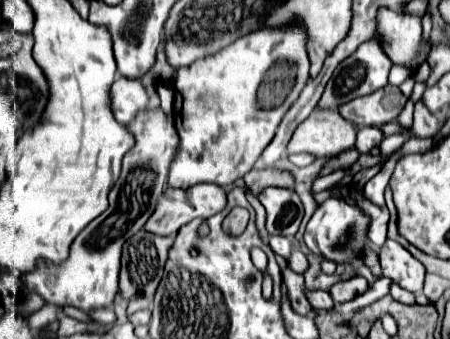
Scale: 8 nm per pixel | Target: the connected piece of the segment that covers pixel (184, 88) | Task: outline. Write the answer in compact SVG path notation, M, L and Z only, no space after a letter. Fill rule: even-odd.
M288 25L286 29L258 29L210 57L178 69L174 79L174 115L176 129L180 133L180 147L170 167L168 187L188 189L198 183L216 183L226 187L244 177L272 141L290 105L298 99L302 91L300 87L306 85L302 81L308 77L308 67L306 31L302 25ZM278 61L290 61L290 65L294 65L294 93L290 93L282 105L262 109L262 105L258 105L258 81L262 81L266 69ZM178 97L182 101L180 111Z

